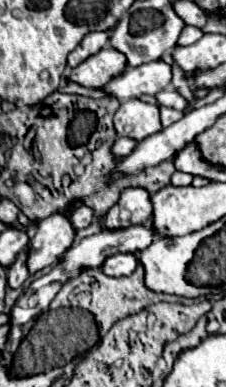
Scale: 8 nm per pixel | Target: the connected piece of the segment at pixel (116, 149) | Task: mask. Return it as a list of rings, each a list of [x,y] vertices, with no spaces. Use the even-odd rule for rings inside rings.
[[[119,137],[113,145],[111,145],[111,153],[115,159],[121,159],[121,157],[127,157],[135,147],[135,141],[129,139],[129,137]]]

